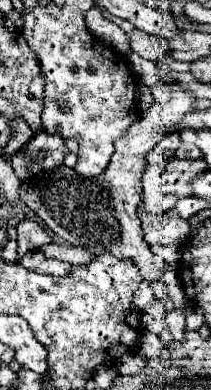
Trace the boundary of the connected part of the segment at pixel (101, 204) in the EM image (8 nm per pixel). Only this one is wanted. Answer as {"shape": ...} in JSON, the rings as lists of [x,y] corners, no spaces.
{"shape":[[[179,82],[173,86],[165,86],[171,94],[167,104],[152,104],[129,128],[129,132],[115,142],[115,154],[105,174],[97,178],[81,178],[73,168],[57,166],[43,176],[37,176],[33,182],[21,182],[19,198],[31,208],[43,224],[73,246],[81,246],[95,256],[111,254],[119,260],[131,260],[143,280],[155,282],[161,278],[167,264],[151,250],[151,246],[143,240],[141,220],[137,214],[141,202],[141,174],[145,168],[145,154],[163,138],[162,127],[170,129],[177,120],[181,120],[187,112],[193,112],[195,98],[187,92]]]}

